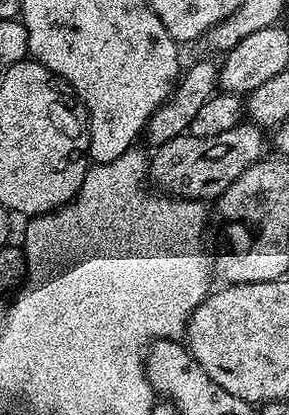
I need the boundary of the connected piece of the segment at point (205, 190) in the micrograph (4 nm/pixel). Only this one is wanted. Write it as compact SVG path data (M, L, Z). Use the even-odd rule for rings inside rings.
M239 124L216 136L194 136L185 132L174 136L174 140L166 140L166 144L155 151L156 155L151 155L148 167L151 185L173 198L219 198L226 188L230 188L230 184L234 184L234 180L238 180L238 176L242 176L242 172L246 172L246 168L265 157L265 131L255 124L247 125Z

